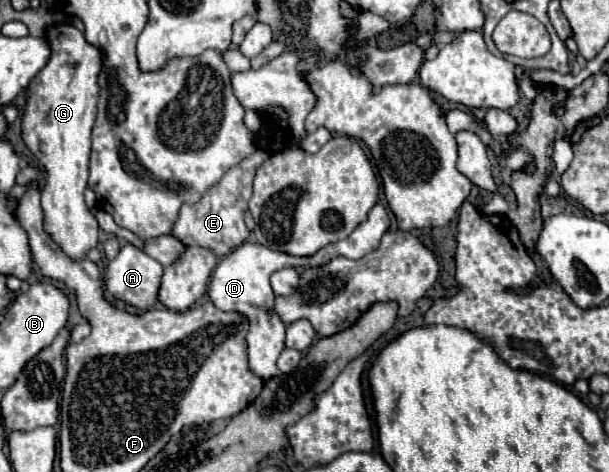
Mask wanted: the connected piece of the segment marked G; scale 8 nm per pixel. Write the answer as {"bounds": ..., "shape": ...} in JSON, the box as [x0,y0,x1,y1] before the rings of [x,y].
{"bounds":[22,25,104,259],"shape":[[[54,25],[46,31],[46,39],[52,47],[52,57],[46,67],[30,81],[28,101],[22,115],[22,137],[28,149],[38,157],[46,169],[46,183],[42,189],[42,211],[44,211],[44,231],[50,239],[72,259],[86,259],[88,251],[98,245],[98,221],[84,203],[84,189],[88,181],[88,159],[90,159],[90,131],[96,121],[96,105],[100,95],[98,75],[102,69],[104,53],[90,45],[82,31],[74,25]]]}

